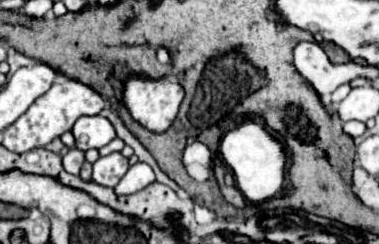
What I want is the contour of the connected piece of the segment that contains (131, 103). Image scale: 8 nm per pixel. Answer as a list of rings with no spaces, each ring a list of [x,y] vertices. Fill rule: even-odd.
[[[133,74],[124,83],[123,103],[134,120],[141,126],[145,126],[147,130],[155,132],[155,134],[161,134],[161,132],[169,130],[169,126],[177,118],[183,96],[185,96],[183,86],[179,84],[177,76],[173,76],[173,74],[171,76],[161,76],[161,78],[147,78],[147,80],[141,80],[139,76]]]

